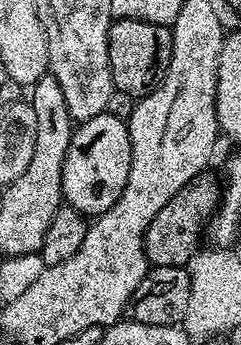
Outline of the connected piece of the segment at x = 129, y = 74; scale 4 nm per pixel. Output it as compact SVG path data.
M119 17L109 26L109 62L113 87L118 94L140 99L163 79L171 63L173 34L170 26L147 23L130 17Z

